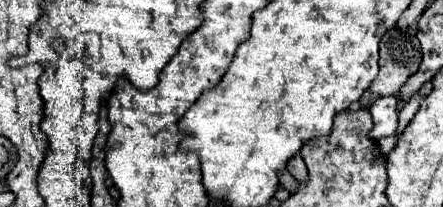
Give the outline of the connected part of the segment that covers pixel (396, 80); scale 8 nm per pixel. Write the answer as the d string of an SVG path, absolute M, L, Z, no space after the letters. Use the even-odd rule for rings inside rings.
M389 29L387 35L383 35L381 39L381 71L375 77L375 81L371 83L371 87L363 93L363 97L359 99L361 107L369 107L369 103L373 103L377 97L385 97L385 95L397 95L399 89L403 87L403 83L417 73L419 69L419 41L415 37L415 33L411 29Z

